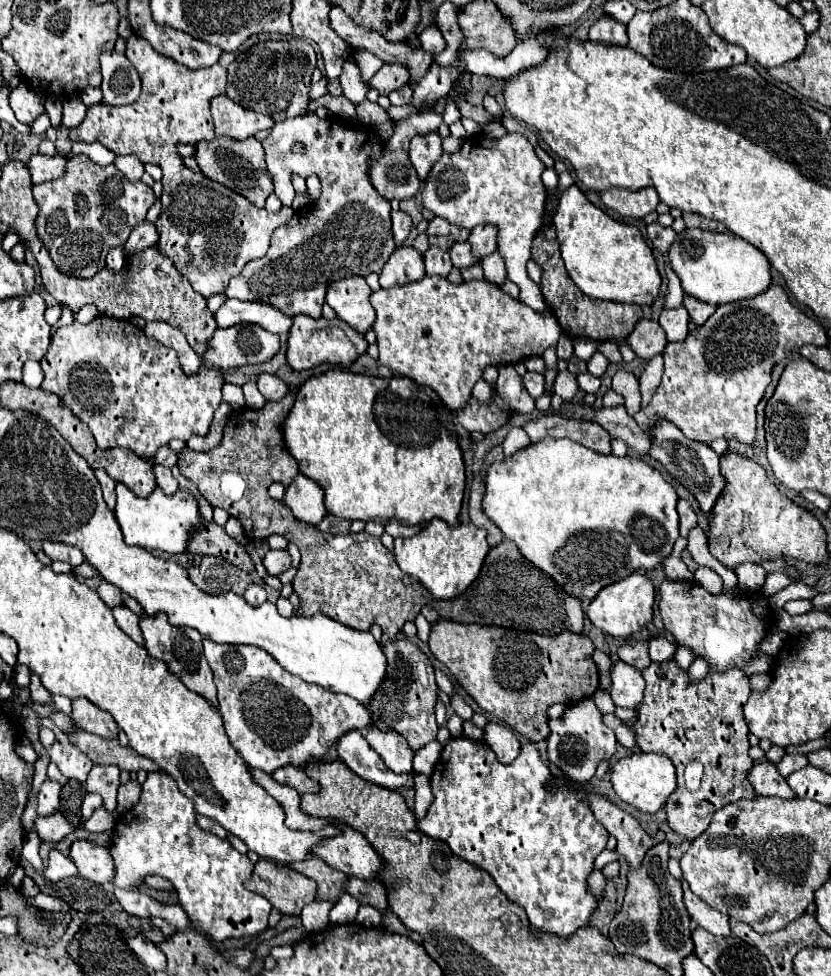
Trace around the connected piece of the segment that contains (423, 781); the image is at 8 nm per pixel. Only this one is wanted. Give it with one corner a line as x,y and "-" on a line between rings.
416,775
416,787
414,789
416,789
416,809
414,809
414,813
416,813
418,819
424,819
426,813
428,813
428,807
432,805
432,799
434,799
432,787
430,787
430,777

